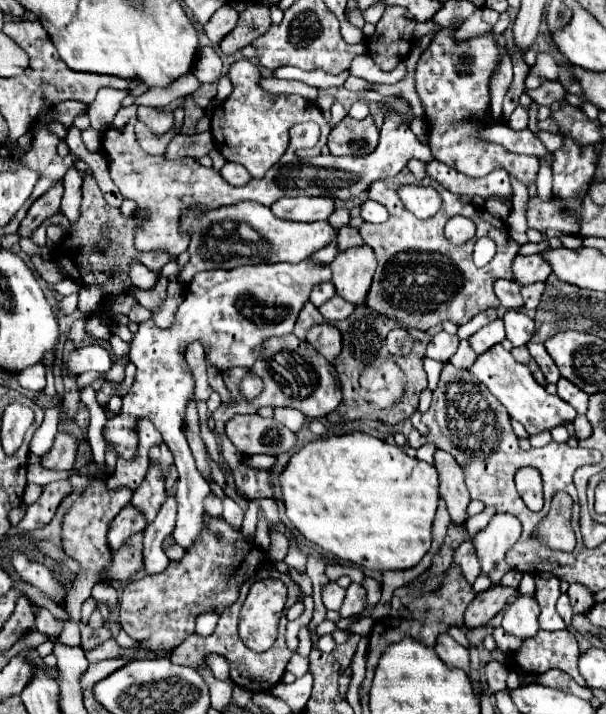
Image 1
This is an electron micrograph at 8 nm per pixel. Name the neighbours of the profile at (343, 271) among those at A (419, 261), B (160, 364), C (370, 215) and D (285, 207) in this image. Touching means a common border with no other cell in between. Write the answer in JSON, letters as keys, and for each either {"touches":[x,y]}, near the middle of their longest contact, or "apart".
{"A":{"touches":[374,270]},"B":{"touches":[331,273]},"C":"apart","D":"apart"}

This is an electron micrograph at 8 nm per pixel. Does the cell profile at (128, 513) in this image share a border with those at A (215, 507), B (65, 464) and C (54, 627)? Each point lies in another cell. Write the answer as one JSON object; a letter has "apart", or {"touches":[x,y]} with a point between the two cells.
{"A":"apart","B":"apart","C":"apart"}

